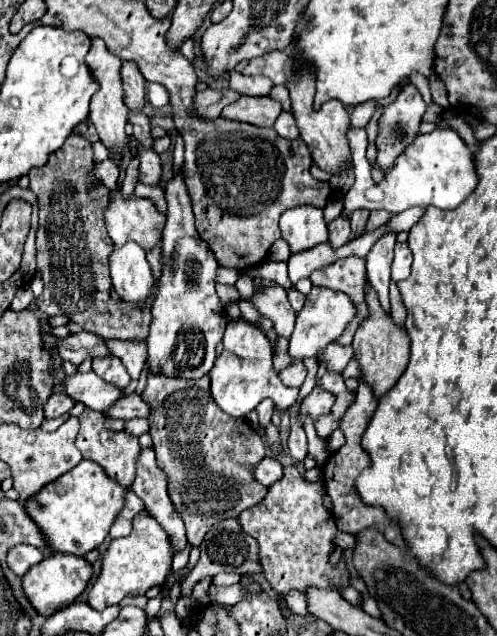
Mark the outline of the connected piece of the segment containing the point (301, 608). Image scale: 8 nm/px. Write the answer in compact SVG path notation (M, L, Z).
M288 592L282 596L286 600L286 606L296 612L296 614L302 614L302 616L308 616L306 612L306 598L302 596L302 592Z

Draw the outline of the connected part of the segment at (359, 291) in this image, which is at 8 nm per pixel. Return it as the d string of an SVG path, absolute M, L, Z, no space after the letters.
M356 256L336 260L328 268L312 272L310 280L312 280L312 286L320 286L320 288L330 288L330 290L344 292L356 306L360 306L360 314L354 316L354 320L348 324L348 328L344 328L342 336L336 340L342 346L352 344L352 336L354 336L356 328L368 316L368 306L364 302L364 286L366 286L364 260L356 258Z

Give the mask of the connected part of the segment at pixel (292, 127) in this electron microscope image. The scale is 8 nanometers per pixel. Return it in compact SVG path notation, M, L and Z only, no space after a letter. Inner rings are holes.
M282 112L280 116L278 116L278 120L274 122L274 130L280 134L280 136L284 136L284 138L298 138L300 134L298 134L298 128L296 128L296 124L294 124L294 116L292 114L286 114L286 112Z

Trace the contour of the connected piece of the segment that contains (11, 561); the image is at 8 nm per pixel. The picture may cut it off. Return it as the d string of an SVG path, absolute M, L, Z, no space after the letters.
M18 544L16 548L12 548L6 556L6 564L8 568L16 574L16 576L24 576L34 564L38 564L44 558L44 552L26 544Z

